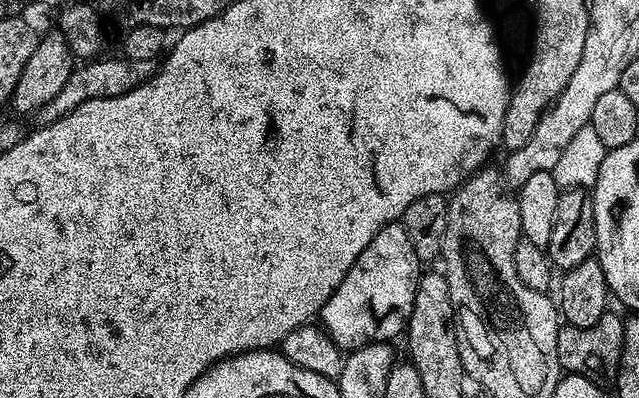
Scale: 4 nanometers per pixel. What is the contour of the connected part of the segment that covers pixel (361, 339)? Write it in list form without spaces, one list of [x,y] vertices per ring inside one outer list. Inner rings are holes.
[[[400,223],[383,227],[383,231],[367,243],[363,255],[355,259],[351,271],[347,271],[343,283],[335,287],[331,299],[327,299],[319,314],[320,324],[342,351],[392,342],[392,337],[406,332],[415,303],[418,276],[419,262],[411,239],[407,239],[407,231]]]

